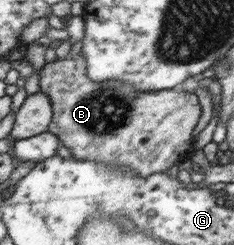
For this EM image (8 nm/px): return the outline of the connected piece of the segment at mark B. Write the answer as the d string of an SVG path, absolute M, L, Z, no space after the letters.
M79 54L76 58L60 59L52 61L51 63L45 63L42 69L39 70L39 93L45 94L50 101L53 102L53 121L50 121L47 131L54 134L59 142L62 143L69 152L72 160L82 162L90 161L98 164L106 163L116 167L124 167L124 169L130 169L134 175L138 177L148 177L154 173L167 172L168 167L180 162L180 159L186 155L186 149L188 149L188 143L192 139L192 129L194 125L198 123L198 117L200 117L200 105L198 105L198 99L196 95L178 91L178 90L162 90L157 93L142 93L142 91L134 90L130 85L126 85L120 81L109 80L106 82L94 82L90 81L88 75L85 73L85 59Z

